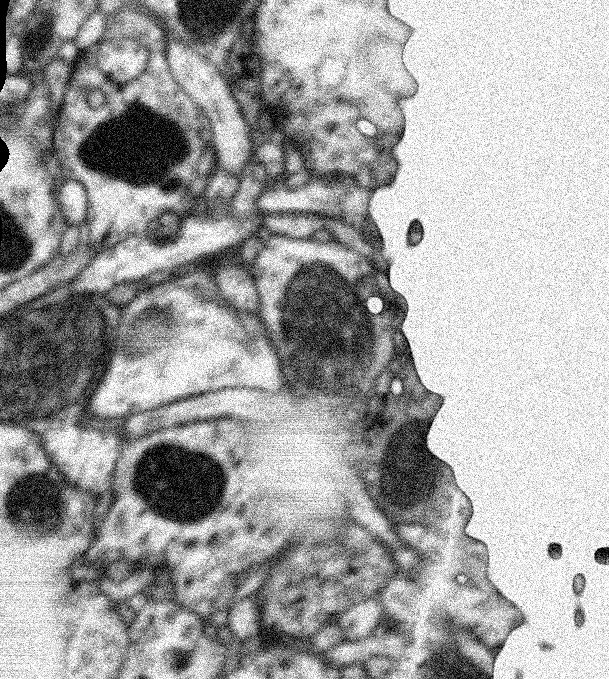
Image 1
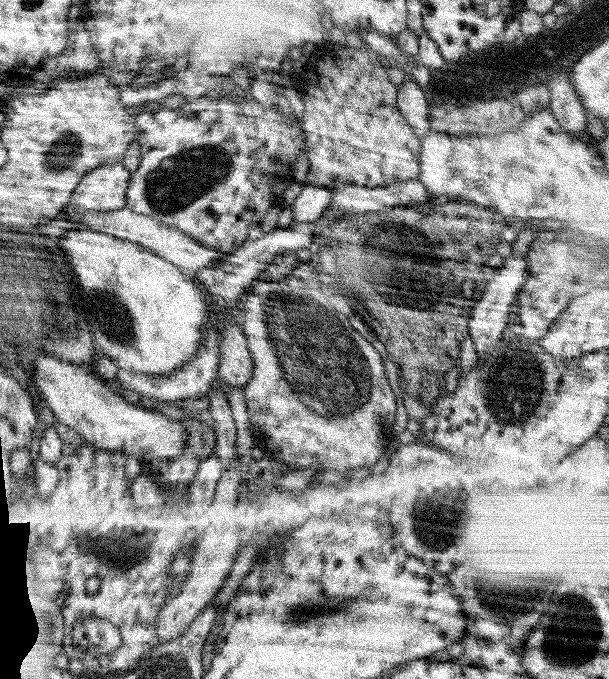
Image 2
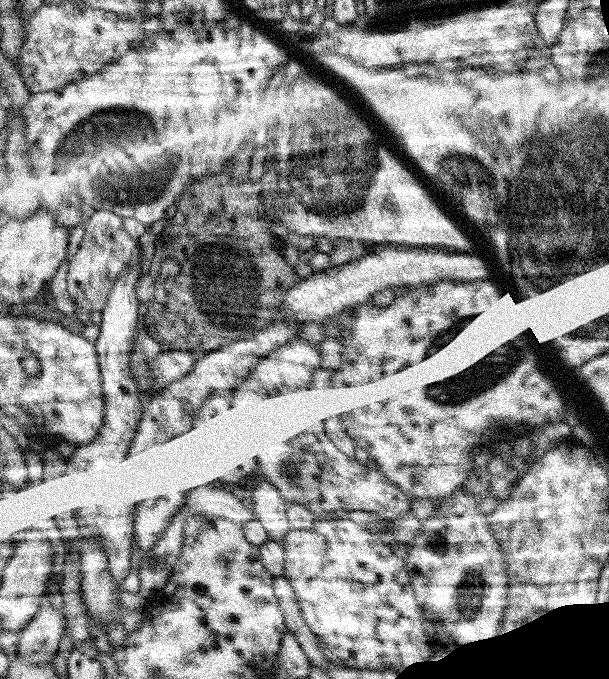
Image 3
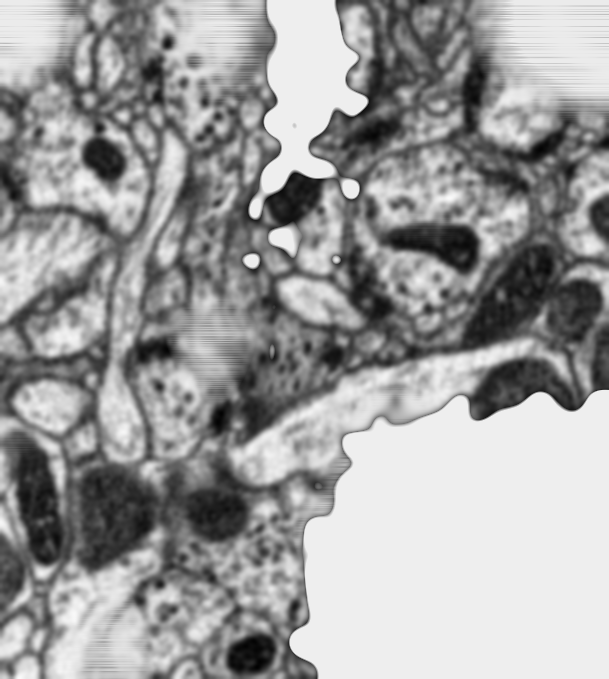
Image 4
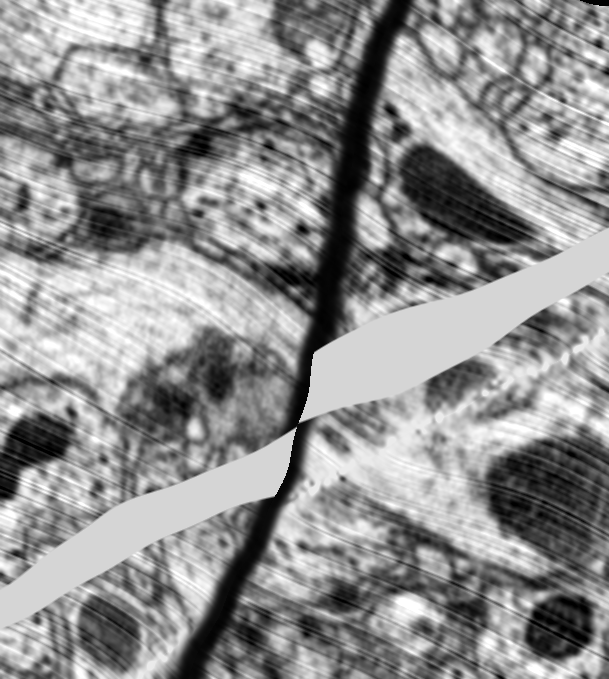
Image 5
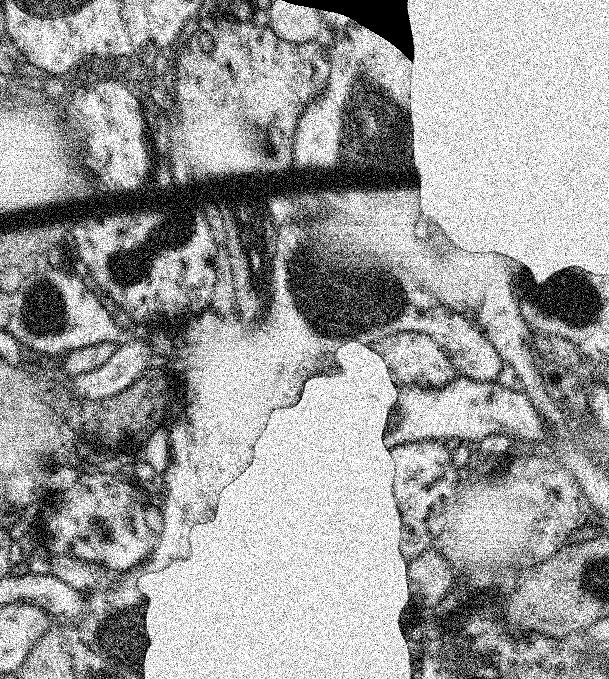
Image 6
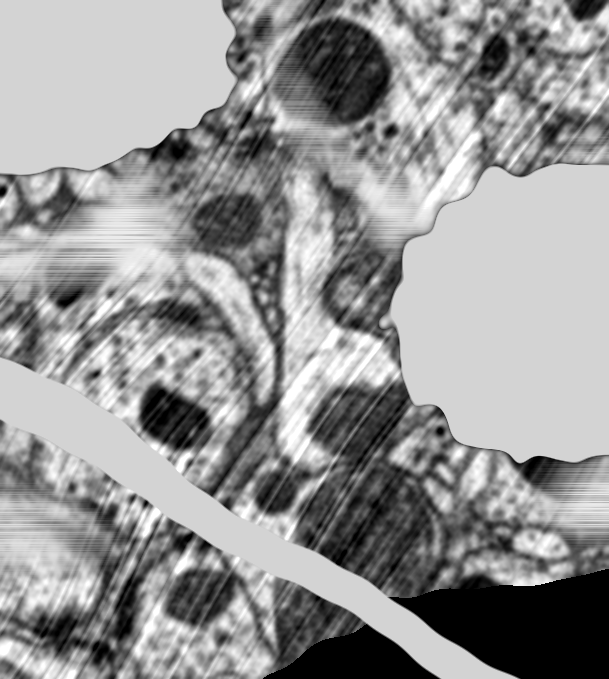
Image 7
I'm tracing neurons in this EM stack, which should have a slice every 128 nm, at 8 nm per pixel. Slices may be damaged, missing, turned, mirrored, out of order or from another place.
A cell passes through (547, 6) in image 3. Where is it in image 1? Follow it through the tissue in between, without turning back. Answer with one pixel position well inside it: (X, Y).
(74, 200)

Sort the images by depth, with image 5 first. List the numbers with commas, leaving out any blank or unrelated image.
5, 6, 4, 7, 3, 1, 2

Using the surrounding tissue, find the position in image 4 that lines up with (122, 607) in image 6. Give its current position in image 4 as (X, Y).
(107, 456)

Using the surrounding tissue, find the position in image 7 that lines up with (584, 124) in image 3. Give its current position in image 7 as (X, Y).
(424, 556)

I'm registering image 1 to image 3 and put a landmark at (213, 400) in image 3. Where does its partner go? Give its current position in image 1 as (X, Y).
(406, 580)

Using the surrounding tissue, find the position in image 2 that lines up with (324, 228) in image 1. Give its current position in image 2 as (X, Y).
(324, 470)

